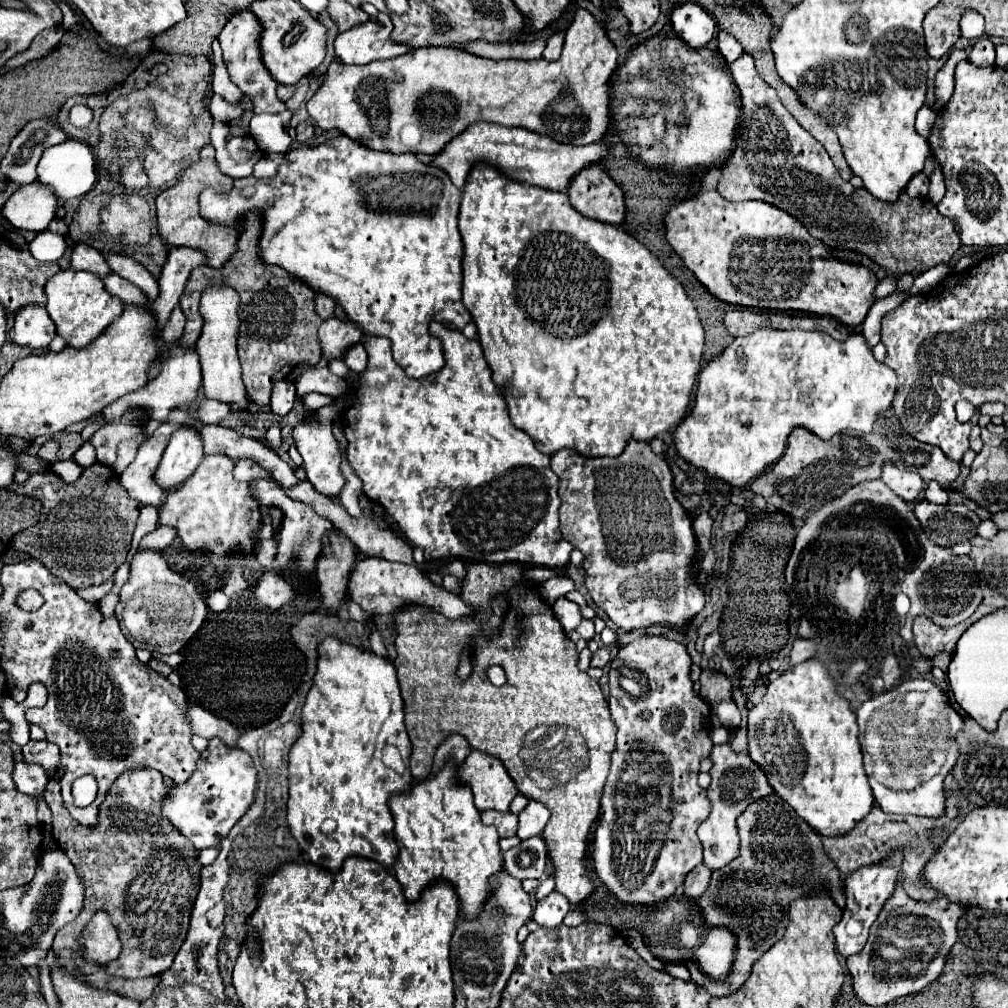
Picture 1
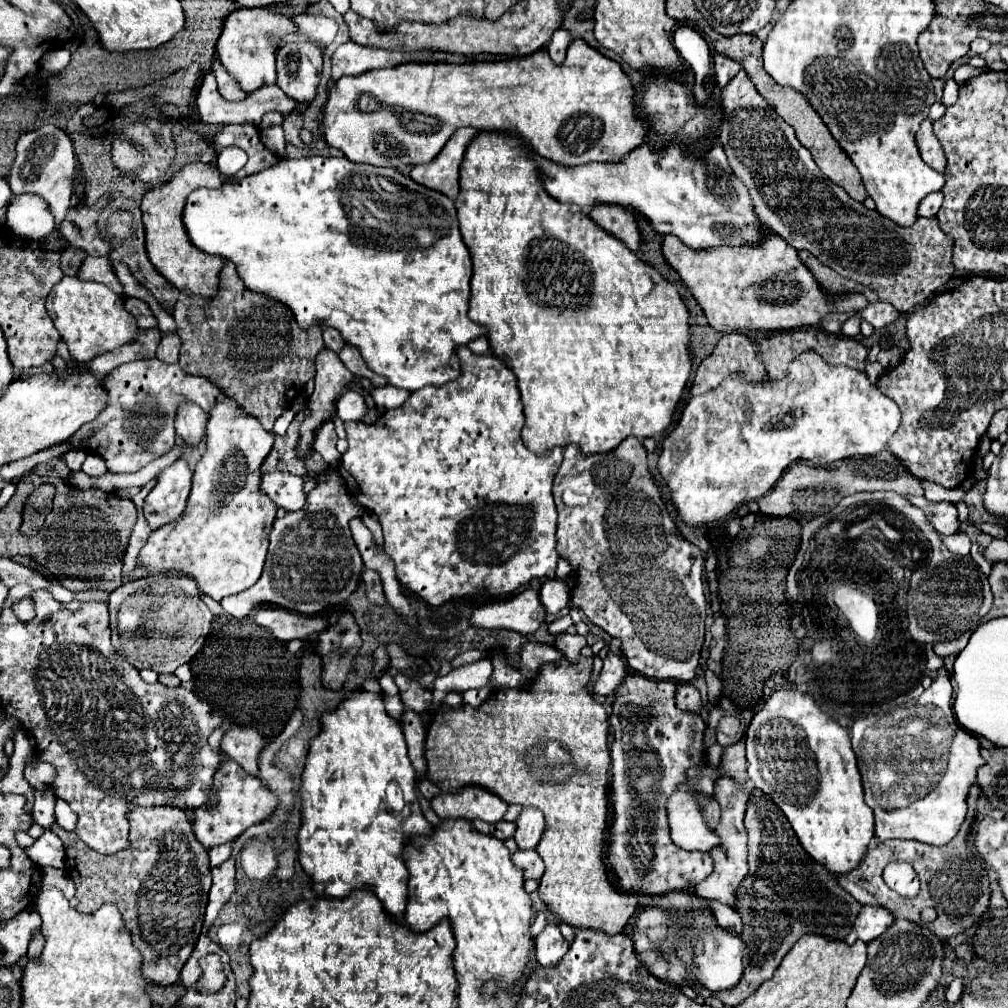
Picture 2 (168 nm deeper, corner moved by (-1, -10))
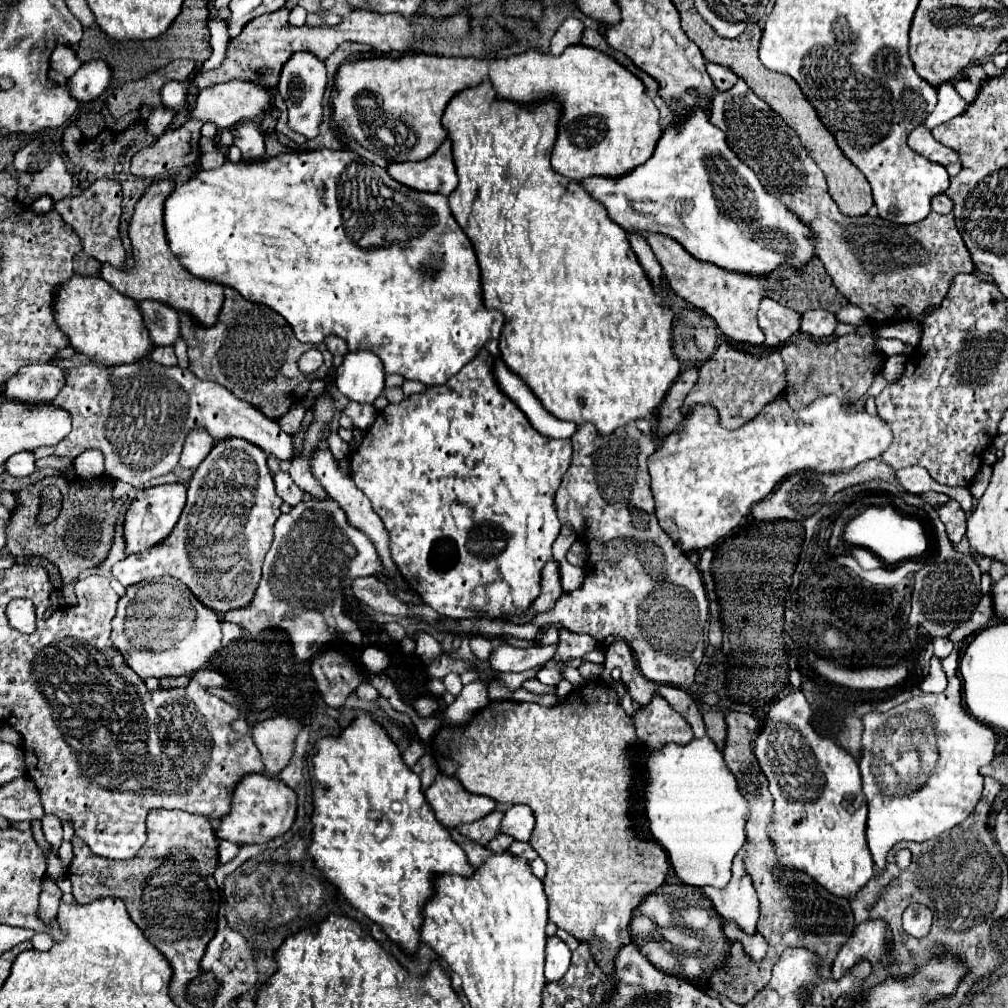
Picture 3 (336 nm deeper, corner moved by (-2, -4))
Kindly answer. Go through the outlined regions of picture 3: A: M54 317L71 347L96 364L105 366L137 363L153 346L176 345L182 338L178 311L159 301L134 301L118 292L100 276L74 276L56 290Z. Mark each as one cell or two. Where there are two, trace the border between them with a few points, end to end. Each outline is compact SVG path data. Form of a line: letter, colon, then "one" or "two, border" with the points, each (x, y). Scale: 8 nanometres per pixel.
A: two, border (139, 302), (142, 321), (154, 344)

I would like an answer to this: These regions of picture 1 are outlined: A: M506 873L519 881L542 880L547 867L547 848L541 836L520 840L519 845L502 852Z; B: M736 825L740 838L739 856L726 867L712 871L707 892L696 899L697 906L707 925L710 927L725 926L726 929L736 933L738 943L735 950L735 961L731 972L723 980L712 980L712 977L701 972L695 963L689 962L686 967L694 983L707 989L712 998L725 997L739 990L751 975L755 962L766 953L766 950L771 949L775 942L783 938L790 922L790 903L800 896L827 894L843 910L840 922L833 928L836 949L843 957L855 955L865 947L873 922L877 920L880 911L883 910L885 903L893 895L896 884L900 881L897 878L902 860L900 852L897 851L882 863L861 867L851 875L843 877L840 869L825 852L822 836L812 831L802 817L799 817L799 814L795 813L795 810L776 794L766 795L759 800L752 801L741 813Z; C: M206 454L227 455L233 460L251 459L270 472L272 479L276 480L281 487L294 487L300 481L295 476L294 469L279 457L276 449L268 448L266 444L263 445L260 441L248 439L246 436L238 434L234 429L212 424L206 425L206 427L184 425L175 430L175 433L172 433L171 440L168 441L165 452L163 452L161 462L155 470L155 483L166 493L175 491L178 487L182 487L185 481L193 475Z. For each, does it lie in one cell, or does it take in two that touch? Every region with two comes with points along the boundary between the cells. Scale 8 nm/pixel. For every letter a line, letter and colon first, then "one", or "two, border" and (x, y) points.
A: one
B: two, border (843, 877), (845, 894), (843, 911)
C: two, border (197, 427), (202, 441), (205, 454)

